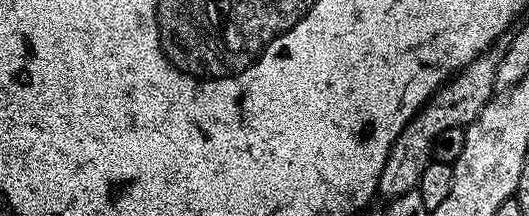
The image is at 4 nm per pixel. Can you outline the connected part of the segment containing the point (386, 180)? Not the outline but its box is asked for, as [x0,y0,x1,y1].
[378,48,501,200]

